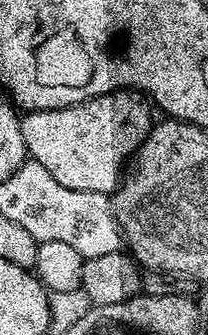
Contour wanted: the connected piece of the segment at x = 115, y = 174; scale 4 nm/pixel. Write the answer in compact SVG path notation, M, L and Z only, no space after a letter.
M118 89L116 93L104 93L66 109L26 112L21 117L26 154L32 160L43 163L43 167L51 171L52 177L63 183L63 187L71 187L75 191L112 194L122 180L127 162L136 154L137 148L145 142L145 136L149 134L149 109L151 110L150 102L140 92Z

